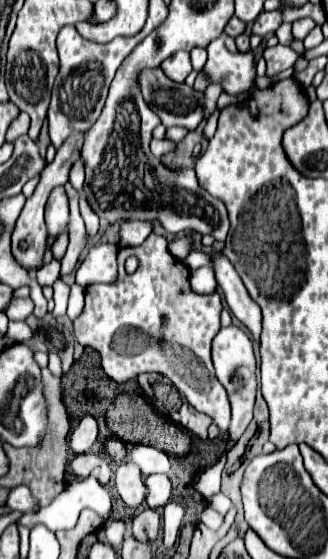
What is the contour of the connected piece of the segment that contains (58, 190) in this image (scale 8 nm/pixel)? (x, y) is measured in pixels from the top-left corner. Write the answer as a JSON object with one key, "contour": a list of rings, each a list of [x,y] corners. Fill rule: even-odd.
{"contour":[[[55,187],[49,195],[47,207],[45,207],[45,223],[49,229],[49,235],[59,237],[69,223],[69,205],[67,205],[67,195],[63,187]]]}

